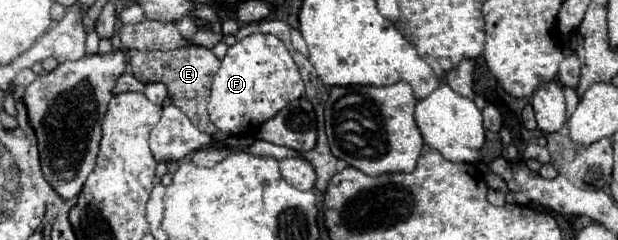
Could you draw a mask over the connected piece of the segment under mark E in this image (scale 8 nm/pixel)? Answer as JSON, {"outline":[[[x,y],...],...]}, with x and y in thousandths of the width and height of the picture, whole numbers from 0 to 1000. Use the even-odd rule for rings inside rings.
{"outline":[[[294,196],[282,213],[220,213],[210,238],[214,304],[230,329],[233,346],[269,346],[272,354],[272,396],[278,404],[282,438],[291,446],[307,504],[320,538],[333,538],[333,554],[346,563],[353,538],[337,504],[333,438],[340,413],[340,354],[343,321],[356,279],[356,246],[333,196]]]}

